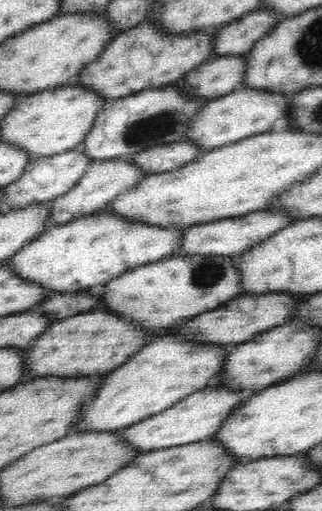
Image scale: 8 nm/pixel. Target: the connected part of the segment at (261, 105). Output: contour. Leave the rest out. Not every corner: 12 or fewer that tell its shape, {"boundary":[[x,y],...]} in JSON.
{"boundary":[[241,87],[185,135],[206,151],[271,132],[289,97]]}

